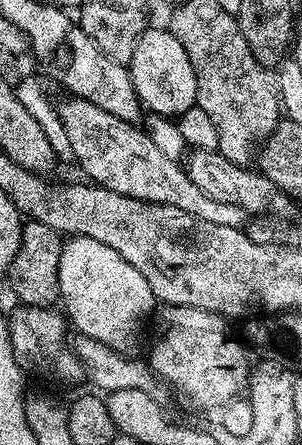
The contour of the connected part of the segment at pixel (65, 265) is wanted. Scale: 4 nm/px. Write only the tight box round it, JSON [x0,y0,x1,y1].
[58,236,154,353]

